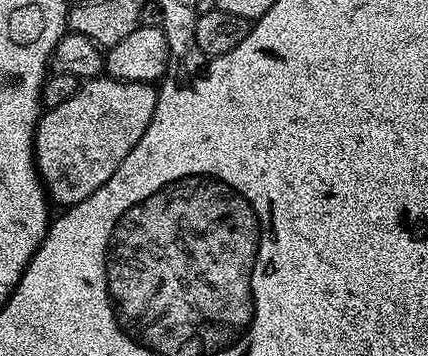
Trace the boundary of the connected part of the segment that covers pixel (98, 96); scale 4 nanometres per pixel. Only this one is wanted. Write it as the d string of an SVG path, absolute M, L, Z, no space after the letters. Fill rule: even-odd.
M100 75L84 80L76 93L65 103L50 106L40 116L35 129L35 168L46 188L47 196L59 207L70 207L93 197L99 187L107 182L114 173L119 172L125 155L142 141L153 111L157 107L157 89L145 81L120 81L117 77Z

